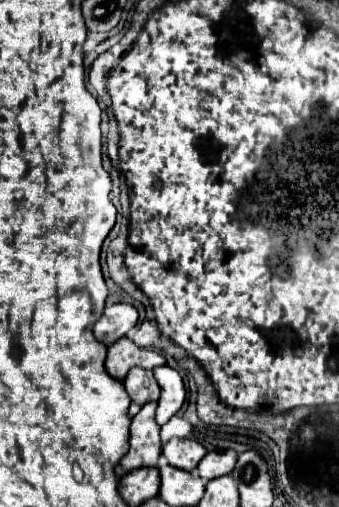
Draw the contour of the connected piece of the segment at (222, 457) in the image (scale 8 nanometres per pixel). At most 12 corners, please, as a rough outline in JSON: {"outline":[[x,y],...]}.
{"outline":[[234,450],[208,452],[198,464],[204,480],[226,476],[234,470]]}

